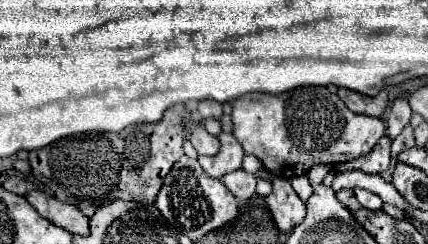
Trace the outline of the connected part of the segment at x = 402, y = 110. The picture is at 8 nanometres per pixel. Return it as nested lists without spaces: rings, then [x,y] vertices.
[[[404,97],[396,99],[386,115],[386,133],[394,139],[408,125],[410,115],[412,115],[412,109],[408,105],[408,99],[404,99]]]

